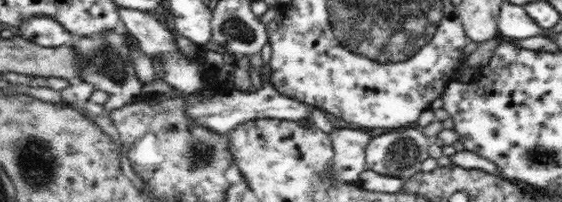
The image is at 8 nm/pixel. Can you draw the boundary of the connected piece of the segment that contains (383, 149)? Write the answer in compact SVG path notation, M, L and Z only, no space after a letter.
M418 126L386 131L379 137L374 137L366 147L364 157L366 158L366 169L372 170L380 175L398 177L401 179L412 177L421 170L422 161L428 159L428 149L431 146Z

